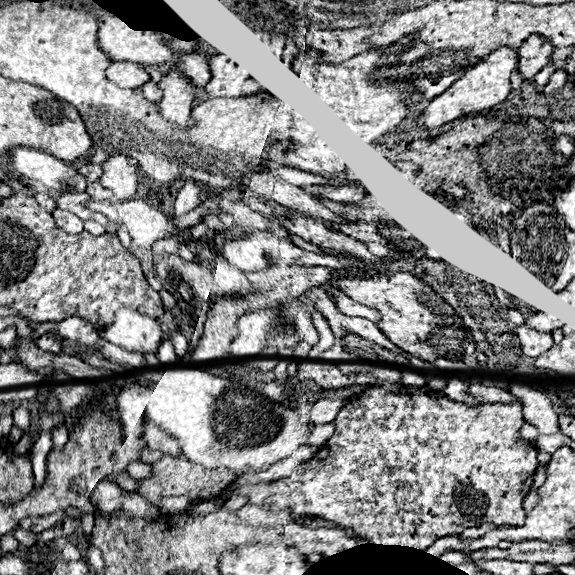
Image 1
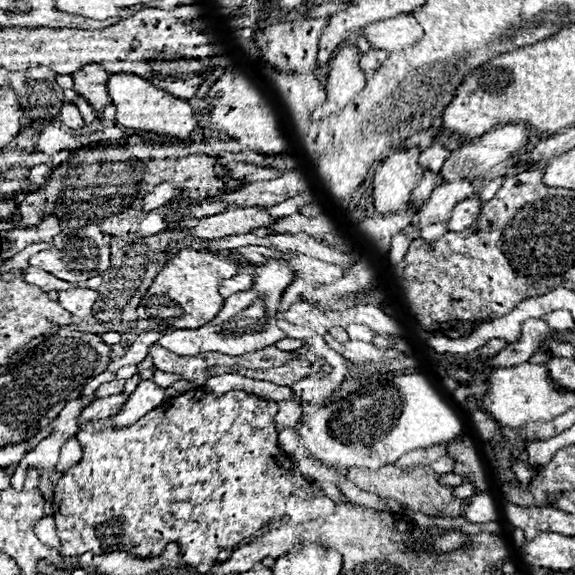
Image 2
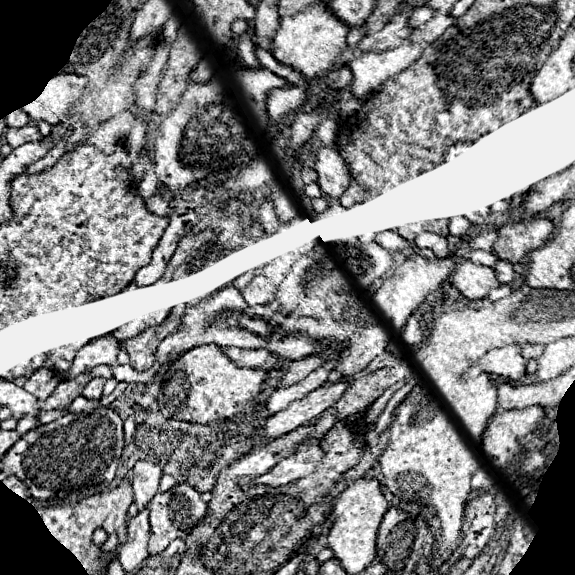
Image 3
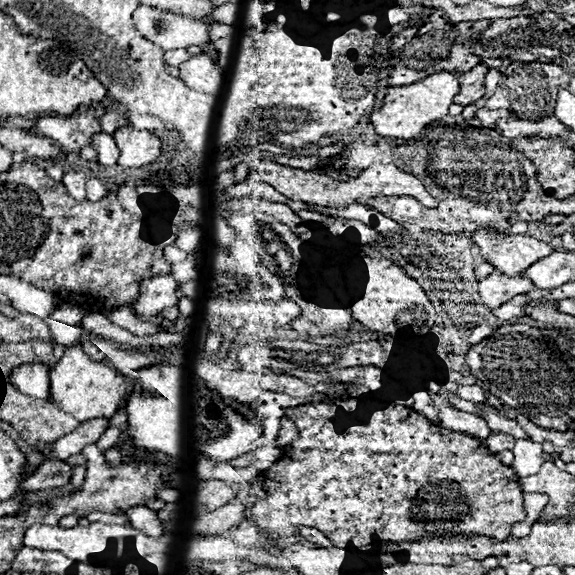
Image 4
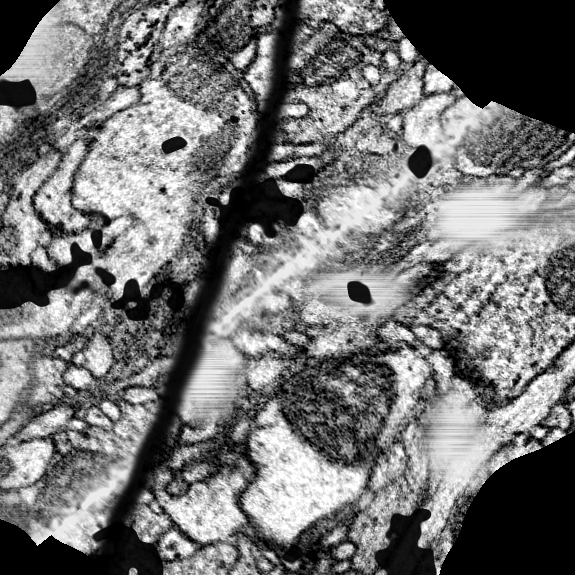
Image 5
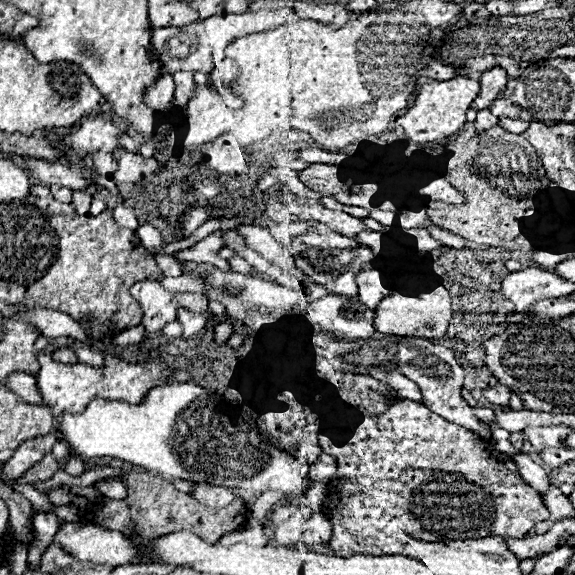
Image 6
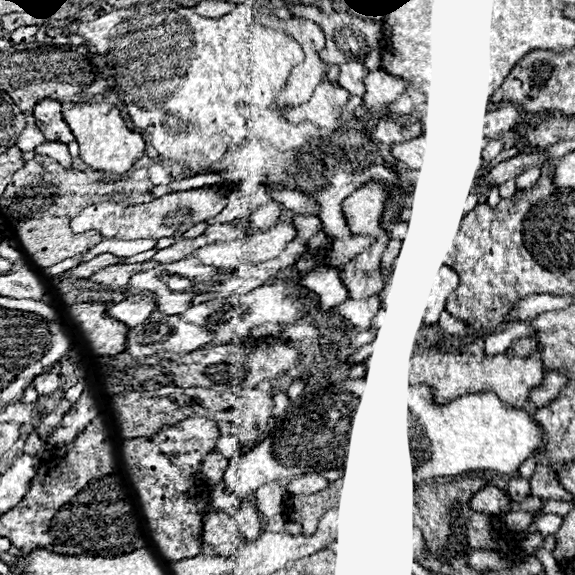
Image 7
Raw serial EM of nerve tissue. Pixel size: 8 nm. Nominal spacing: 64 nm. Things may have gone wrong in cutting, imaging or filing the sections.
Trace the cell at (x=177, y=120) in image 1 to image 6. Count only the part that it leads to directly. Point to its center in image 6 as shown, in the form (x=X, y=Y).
(x=210, y=116)

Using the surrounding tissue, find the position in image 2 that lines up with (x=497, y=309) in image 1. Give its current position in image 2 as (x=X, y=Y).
(x=112, y=277)

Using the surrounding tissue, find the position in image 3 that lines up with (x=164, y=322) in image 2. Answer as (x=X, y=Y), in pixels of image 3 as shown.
(x=167, y=386)

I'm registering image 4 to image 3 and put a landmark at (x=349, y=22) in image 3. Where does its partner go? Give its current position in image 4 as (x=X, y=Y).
(x=41, y=370)

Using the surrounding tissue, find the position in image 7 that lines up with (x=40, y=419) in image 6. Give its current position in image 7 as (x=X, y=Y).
(x=547, y=423)

